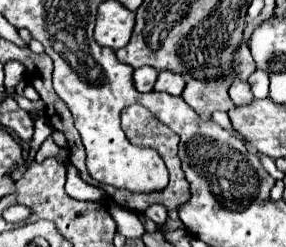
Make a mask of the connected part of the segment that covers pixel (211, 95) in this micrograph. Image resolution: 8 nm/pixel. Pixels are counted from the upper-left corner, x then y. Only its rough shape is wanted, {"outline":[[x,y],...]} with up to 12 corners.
{"outline":[[230,79],[188,81],[182,99],[204,119],[234,107]]}

